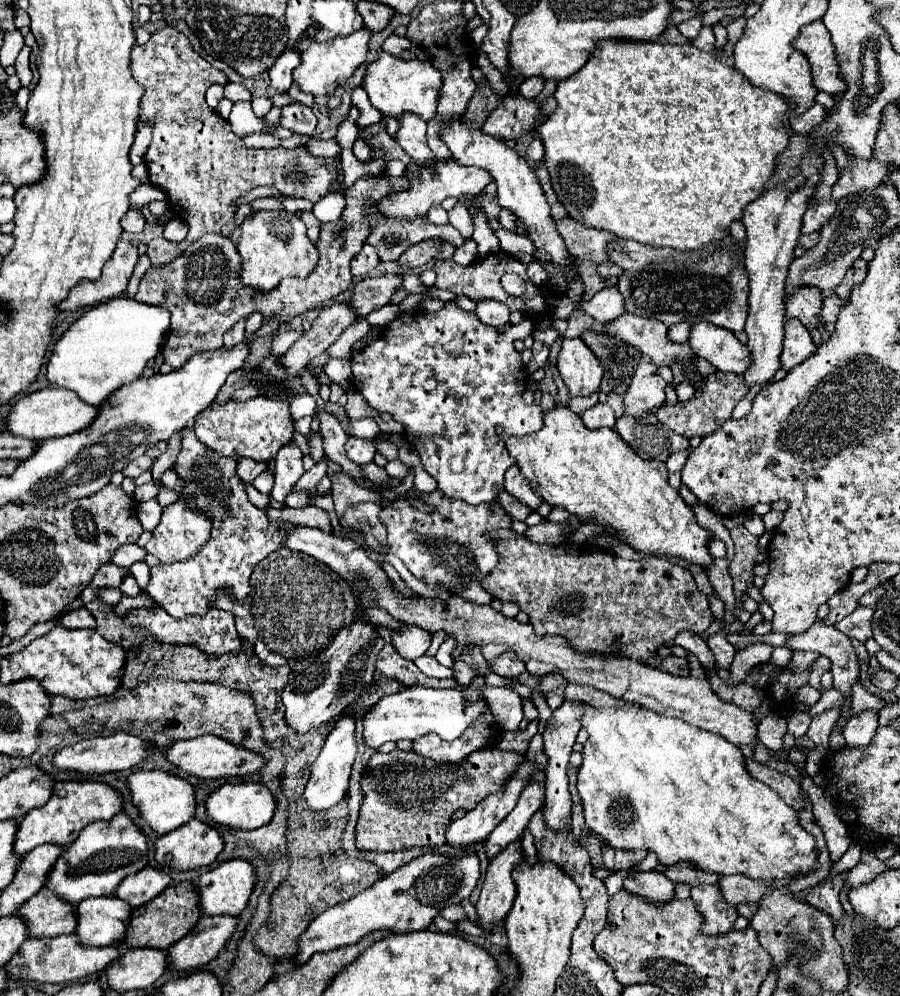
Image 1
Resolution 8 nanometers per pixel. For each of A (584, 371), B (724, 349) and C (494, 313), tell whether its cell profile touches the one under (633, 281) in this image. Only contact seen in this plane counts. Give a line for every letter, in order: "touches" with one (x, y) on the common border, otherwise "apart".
A: apart
B: touches (714, 324)
C: apart

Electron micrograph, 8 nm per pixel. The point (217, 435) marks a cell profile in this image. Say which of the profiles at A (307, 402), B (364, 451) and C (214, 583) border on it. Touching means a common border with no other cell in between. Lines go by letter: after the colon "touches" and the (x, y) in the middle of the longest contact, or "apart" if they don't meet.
A: touches (290, 412)
B: apart
C: touches (211, 448)

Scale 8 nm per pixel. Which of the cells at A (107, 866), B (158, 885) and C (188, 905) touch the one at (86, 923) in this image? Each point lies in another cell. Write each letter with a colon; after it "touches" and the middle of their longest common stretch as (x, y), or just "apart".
A: touches (95, 896)
B: touches (124, 900)
C: touches (126, 927)

